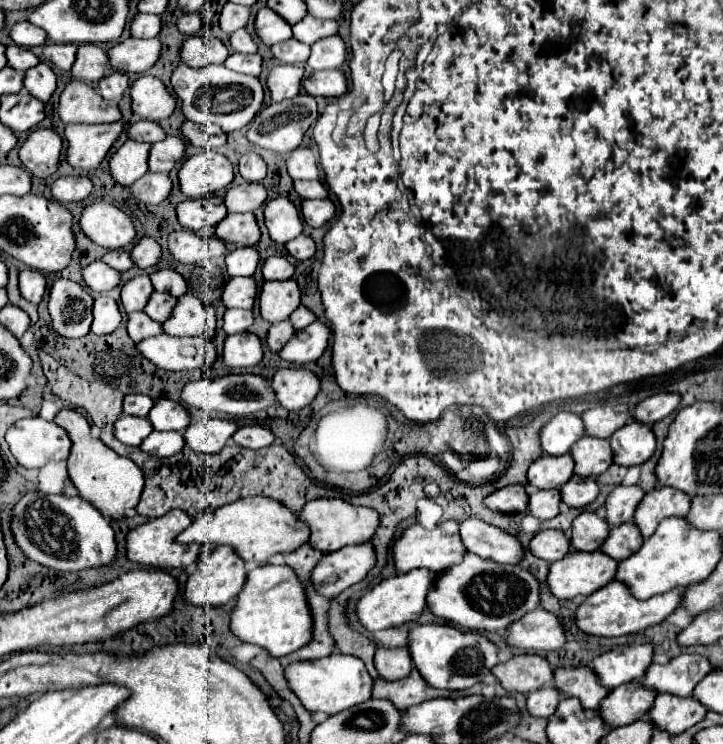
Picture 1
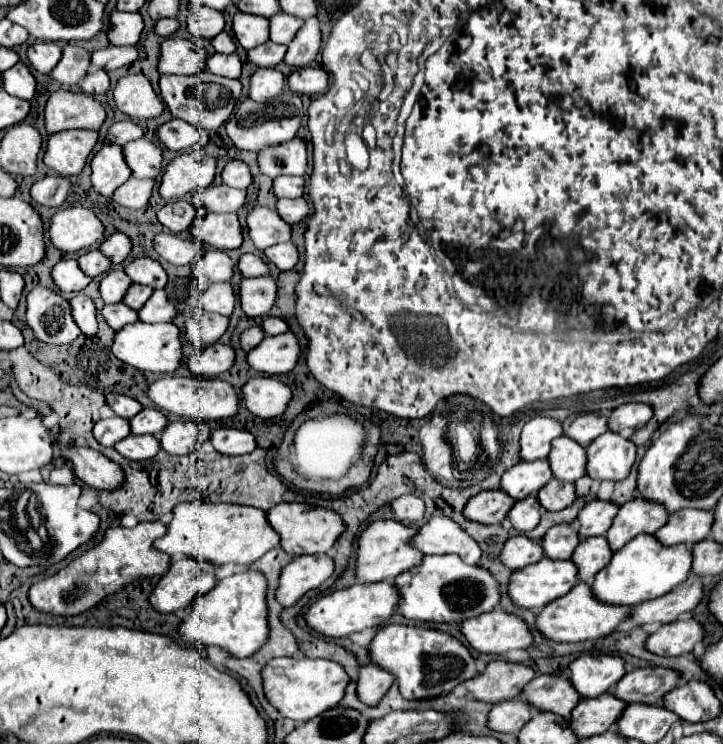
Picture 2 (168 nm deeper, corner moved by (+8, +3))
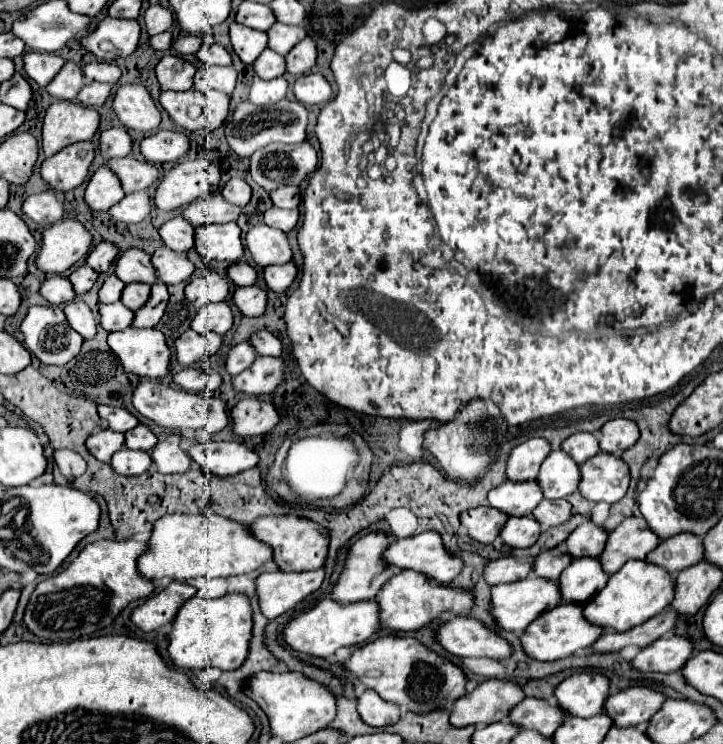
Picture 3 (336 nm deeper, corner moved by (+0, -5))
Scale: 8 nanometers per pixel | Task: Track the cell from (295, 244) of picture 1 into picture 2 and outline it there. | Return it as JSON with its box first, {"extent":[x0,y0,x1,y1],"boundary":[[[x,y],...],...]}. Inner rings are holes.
{"extent":[264,242,298,270],"boundary":[[[286,242],[286,244],[276,244],[264,250],[264,256],[268,258],[270,264],[274,264],[278,270],[292,270],[298,262],[298,252],[294,242]]]}

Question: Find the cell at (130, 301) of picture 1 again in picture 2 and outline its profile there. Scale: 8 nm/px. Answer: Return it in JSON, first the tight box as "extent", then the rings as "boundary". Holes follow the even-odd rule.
{"extent":[98,268,130,304],"boundary":[[[114,268],[100,280],[100,286],[98,286],[100,298],[104,300],[104,304],[116,304],[122,300],[128,284],[130,284],[130,278],[126,276],[126,272],[122,268]]]}

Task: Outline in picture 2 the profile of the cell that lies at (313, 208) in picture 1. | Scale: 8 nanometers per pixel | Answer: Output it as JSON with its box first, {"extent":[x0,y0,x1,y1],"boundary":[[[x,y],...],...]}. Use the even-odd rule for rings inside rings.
{"extent":[276,198,308,224],"boundary":[[[296,198],[296,200],[278,200],[276,202],[276,212],[280,214],[280,218],[288,224],[296,224],[300,222],[306,214],[308,214],[308,204],[304,198]]]}

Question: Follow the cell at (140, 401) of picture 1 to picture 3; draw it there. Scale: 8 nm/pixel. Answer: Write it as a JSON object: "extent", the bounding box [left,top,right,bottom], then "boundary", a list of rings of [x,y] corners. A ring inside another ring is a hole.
{"extent":[98,404,138,432],"boundary":[[[100,404],[98,414],[100,414],[100,418],[106,418],[110,422],[110,428],[116,430],[116,432],[128,432],[138,424],[138,418],[124,408],[114,408],[114,406]]]}

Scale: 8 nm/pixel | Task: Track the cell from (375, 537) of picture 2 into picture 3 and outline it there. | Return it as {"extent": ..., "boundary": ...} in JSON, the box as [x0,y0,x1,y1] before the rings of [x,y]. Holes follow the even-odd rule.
{"extent":[332,532,404,604],"boundary":[[[370,532],[370,534],[364,534],[360,540],[356,540],[348,552],[346,566],[340,574],[340,580],[332,590],[332,598],[338,602],[344,602],[344,604],[358,602],[358,600],[372,600],[382,590],[382,584],[386,584],[386,580],[390,580],[390,576],[404,572],[402,568],[390,568],[390,564],[386,564],[382,560],[382,552],[386,552],[386,548],[390,548],[390,542],[392,542],[392,536],[388,536],[384,532]]]}

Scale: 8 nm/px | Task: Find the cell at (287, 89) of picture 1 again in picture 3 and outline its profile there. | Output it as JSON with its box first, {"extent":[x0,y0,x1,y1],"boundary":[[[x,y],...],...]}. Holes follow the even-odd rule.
{"extent":[250,76,288,106],"boundary":[[[254,76],[252,88],[250,88],[250,102],[258,106],[274,104],[286,96],[286,86],[288,82],[284,80],[284,76],[278,76],[276,80],[262,80]]]}

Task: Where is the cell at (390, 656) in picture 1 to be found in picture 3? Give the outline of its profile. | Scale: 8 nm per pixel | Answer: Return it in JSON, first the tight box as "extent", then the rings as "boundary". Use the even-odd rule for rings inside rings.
{"extent":[358,690,400,728],"boundary":[[[364,690],[358,698],[358,712],[366,724],[376,728],[394,724],[400,718],[400,708],[396,704],[386,704],[386,700],[370,690]]]}

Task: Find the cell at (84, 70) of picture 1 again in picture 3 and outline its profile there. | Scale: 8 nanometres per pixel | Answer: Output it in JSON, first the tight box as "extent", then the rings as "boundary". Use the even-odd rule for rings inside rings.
{"extent":[46,62,84,100],"boundary":[[[66,62],[62,66],[62,70],[54,76],[54,80],[46,86],[46,90],[60,98],[60,100],[74,100],[78,96],[78,92],[82,90],[84,84],[84,76],[82,76],[82,66],[76,62]]]}

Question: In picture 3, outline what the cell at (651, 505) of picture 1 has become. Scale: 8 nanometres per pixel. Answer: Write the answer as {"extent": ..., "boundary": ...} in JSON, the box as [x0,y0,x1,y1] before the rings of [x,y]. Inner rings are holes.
{"extent":[600,516,658,574],"boundary":[[[630,516],[616,530],[608,534],[608,542],[604,552],[600,554],[600,562],[608,574],[618,572],[626,560],[646,558],[650,550],[658,546],[658,536],[646,528],[646,520],[642,516]]]}

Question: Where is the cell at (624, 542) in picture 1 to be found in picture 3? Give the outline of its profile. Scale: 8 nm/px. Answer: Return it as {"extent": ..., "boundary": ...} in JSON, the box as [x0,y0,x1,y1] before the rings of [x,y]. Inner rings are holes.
{"extent":[560,556,610,604],"boundary":[[[582,556],[582,560],[572,560],[572,564],[560,576],[560,592],[564,602],[584,604],[598,590],[604,588],[610,574],[604,572],[598,558]]]}

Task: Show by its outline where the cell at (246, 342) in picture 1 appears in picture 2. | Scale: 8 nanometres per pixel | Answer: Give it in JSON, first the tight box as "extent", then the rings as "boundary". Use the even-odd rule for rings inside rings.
{"extent":[187,344,234,378],"boundary":[[[212,344],[187,359],[187,367],[194,376],[216,378],[234,364],[234,350],[228,344]]]}

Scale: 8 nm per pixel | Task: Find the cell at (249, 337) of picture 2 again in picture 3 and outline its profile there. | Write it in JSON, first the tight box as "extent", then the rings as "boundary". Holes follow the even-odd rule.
{"extent":[226,342,256,376],"boundary":[[[240,342],[236,344],[230,354],[228,354],[228,360],[226,360],[226,370],[230,376],[236,376],[240,374],[242,370],[246,370],[256,358],[256,352],[250,348],[248,342]]]}

